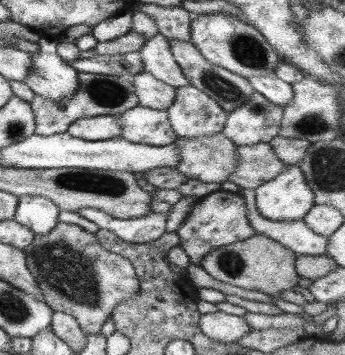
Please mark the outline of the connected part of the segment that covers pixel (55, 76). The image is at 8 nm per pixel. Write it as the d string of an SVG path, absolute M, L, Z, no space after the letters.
M40 35L38 52L32 52L31 68L24 84L50 100L70 97L78 89L78 73L56 51L59 40Z

